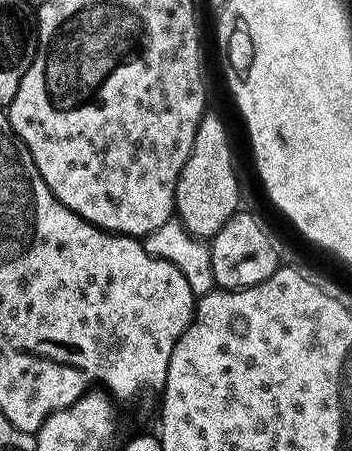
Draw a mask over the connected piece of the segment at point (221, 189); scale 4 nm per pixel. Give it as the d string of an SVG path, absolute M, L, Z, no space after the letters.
M214 111L207 112L196 131L196 139L192 143L188 163L184 163L184 171L180 171L180 179L176 185L174 208L177 220L181 221L182 226L192 236L203 239L213 239L232 219L232 215L239 212L238 173L234 170L234 153L230 150L230 133L226 130L225 123L214 114Z

